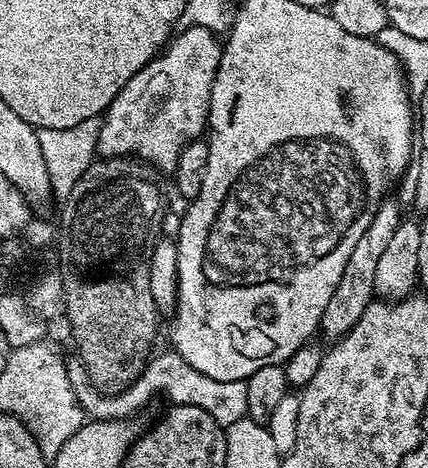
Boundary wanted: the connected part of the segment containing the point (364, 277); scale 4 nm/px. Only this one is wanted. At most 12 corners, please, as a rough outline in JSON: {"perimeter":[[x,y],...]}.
{"perimeter":[[386,197],[364,229],[322,314],[337,341],[375,298],[376,261],[400,222]]}

